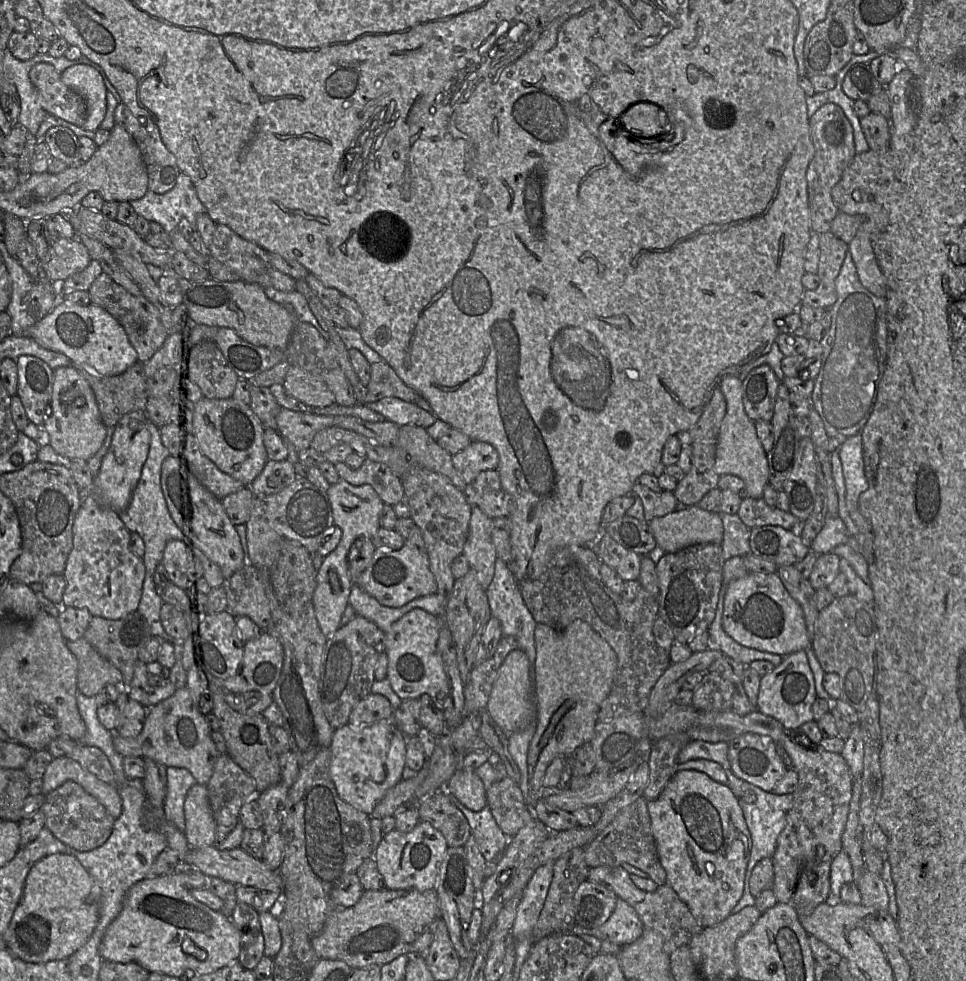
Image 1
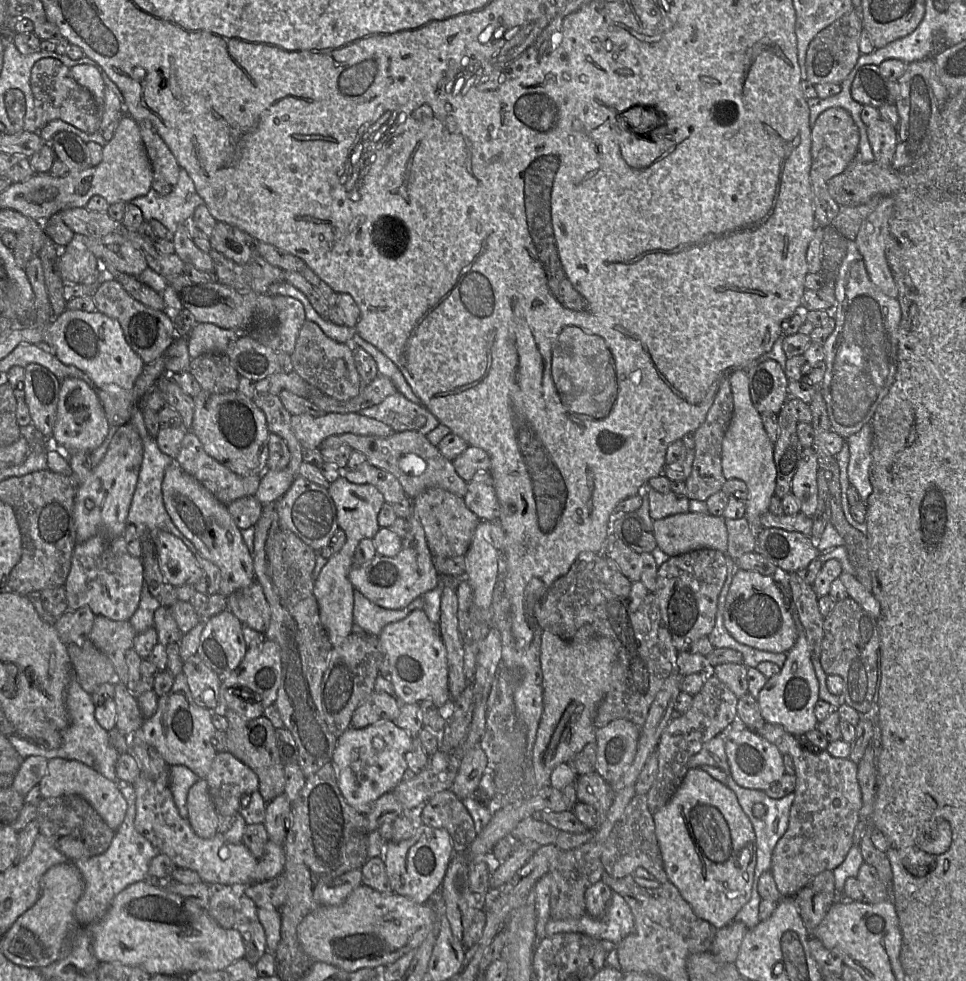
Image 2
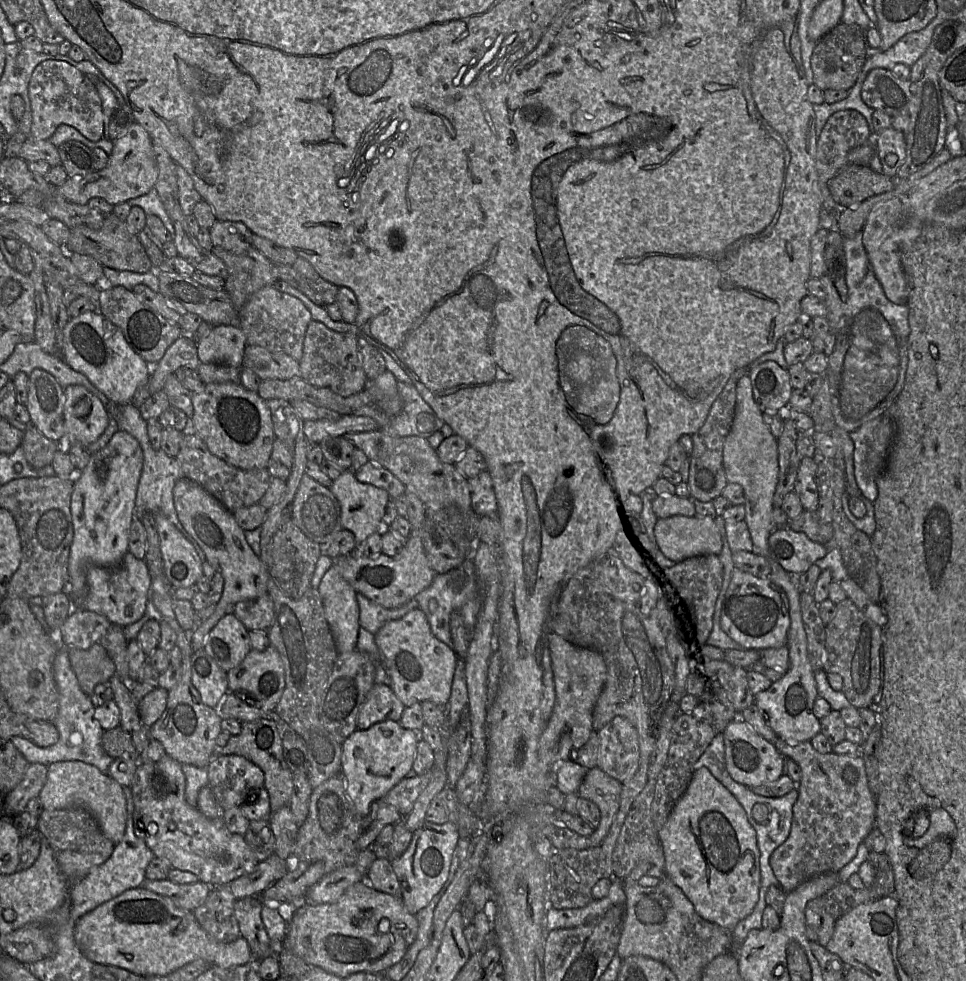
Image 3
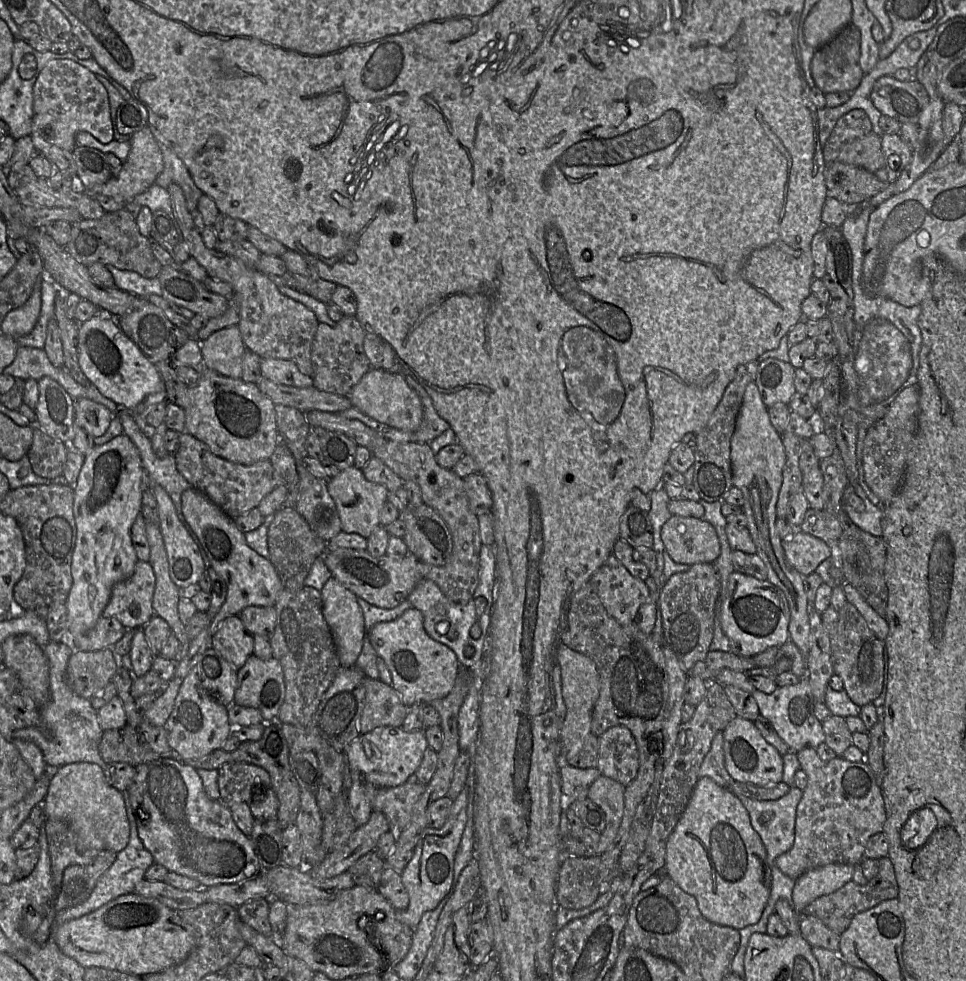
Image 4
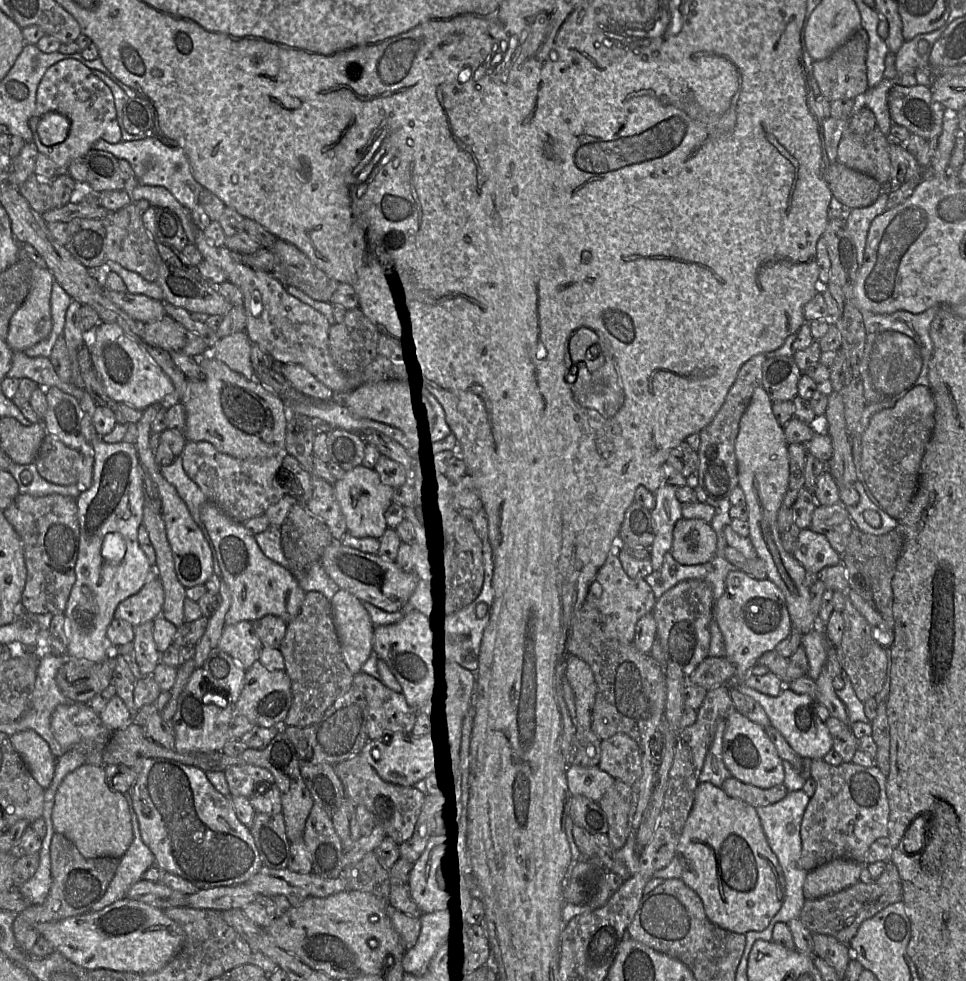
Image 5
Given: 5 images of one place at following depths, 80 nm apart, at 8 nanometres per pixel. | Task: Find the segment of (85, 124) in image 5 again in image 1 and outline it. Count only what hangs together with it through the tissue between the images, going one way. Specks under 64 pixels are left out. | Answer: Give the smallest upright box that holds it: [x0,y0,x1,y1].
[29,63,86,128]

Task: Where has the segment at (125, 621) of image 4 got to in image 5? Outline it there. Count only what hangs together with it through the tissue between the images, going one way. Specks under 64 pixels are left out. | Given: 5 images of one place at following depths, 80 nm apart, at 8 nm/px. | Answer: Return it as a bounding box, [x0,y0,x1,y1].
[115,570,164,627]

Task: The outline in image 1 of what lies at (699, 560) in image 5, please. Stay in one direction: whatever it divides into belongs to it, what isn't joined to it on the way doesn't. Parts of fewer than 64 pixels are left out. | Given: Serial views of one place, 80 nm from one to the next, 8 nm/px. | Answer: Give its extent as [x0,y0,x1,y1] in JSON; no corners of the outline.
[649,505,723,553]

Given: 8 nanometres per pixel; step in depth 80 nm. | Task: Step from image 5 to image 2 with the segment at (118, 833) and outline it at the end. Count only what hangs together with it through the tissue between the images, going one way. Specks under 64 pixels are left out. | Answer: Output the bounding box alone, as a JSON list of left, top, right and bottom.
[40,758,127,832]

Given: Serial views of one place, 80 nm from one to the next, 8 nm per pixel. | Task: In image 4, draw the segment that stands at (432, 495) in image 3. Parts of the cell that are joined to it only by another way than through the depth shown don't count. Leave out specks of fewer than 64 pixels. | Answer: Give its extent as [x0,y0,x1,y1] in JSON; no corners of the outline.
[372,435,481,603]

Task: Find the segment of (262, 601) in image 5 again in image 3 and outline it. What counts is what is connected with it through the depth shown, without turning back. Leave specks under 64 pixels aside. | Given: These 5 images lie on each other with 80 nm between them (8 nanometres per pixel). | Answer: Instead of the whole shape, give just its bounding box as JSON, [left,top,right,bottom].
[173,477,270,651]

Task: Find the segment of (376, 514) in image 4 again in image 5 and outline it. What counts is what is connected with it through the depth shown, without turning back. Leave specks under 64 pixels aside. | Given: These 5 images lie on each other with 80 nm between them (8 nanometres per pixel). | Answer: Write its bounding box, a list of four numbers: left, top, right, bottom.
[332,465,394,538]

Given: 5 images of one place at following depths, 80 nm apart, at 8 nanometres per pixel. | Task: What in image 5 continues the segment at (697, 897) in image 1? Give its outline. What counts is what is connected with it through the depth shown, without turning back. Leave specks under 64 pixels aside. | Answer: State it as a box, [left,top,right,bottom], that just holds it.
[676,782,785,934]

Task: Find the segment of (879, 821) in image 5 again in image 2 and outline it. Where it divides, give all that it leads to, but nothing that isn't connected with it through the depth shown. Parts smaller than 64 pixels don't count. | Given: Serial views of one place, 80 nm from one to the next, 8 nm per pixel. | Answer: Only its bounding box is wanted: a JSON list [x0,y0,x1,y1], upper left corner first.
[755,722,862,898]

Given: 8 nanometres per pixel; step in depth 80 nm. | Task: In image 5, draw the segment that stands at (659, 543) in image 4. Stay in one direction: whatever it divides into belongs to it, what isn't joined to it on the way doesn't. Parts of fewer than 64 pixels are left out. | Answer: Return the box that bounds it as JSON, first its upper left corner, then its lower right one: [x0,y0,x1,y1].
[650,484,683,571]

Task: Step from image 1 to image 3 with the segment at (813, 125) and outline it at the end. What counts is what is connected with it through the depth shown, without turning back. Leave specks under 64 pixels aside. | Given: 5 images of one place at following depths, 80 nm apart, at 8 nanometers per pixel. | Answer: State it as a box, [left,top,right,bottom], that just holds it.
[815,110,874,214]

